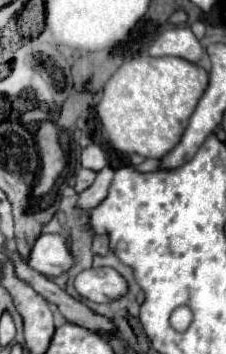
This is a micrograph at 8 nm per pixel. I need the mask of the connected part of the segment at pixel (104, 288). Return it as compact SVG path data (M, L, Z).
M111 267L87 269L75 277L77 293L93 303L109 303L127 291L125 279Z

